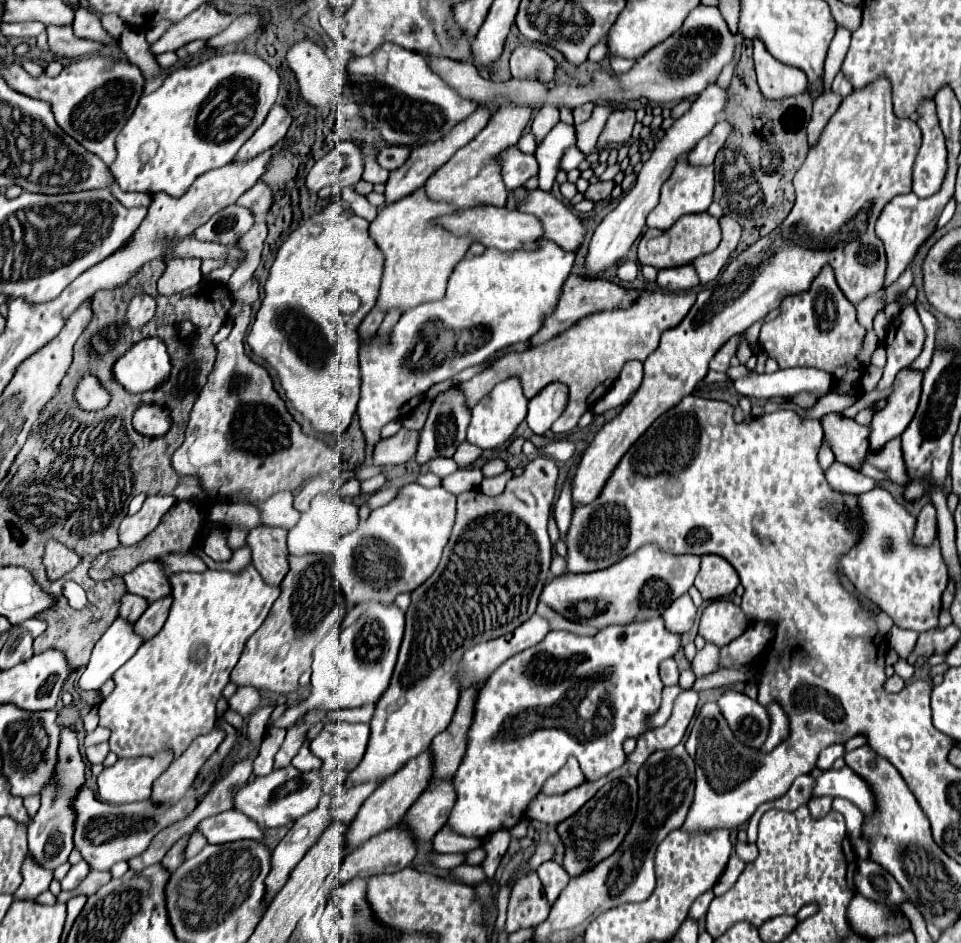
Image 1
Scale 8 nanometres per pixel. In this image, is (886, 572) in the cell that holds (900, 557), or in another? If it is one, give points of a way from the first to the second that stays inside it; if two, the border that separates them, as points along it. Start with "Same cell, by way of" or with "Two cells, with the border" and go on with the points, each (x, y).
Same cell, by way of (892, 566)

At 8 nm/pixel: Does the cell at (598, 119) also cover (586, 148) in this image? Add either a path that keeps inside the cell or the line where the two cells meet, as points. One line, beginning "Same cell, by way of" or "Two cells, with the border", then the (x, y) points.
Same cell, by way of (587, 134)

